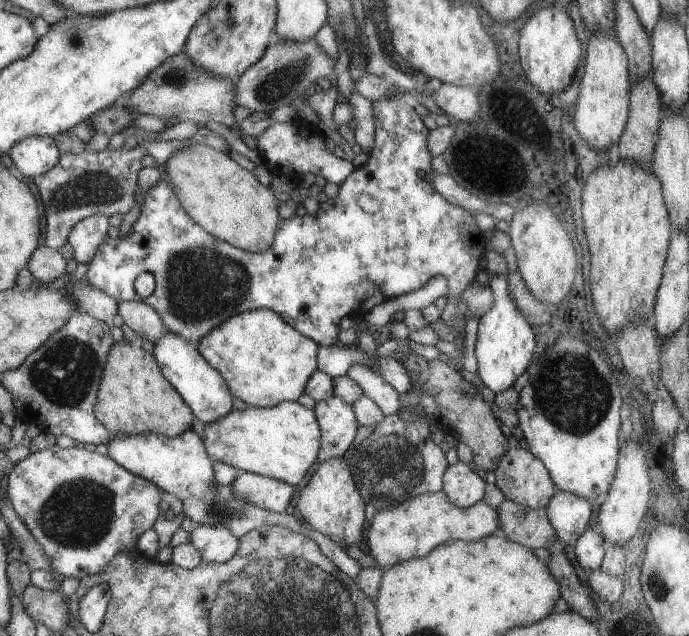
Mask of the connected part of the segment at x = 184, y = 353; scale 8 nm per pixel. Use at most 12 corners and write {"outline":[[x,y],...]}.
{"outline":[[165,331],[152,355],[204,425],[232,393],[192,343]]}

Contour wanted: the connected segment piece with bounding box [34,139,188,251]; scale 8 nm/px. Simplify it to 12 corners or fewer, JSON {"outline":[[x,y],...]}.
{"outline":[[187,140],[62,154],[34,178],[45,245],[133,206],[143,154],[161,167]]}

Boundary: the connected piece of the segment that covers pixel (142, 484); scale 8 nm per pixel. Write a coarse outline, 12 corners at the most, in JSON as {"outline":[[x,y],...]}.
{"outline":[[53,445],[6,492],[63,577],[96,575],[159,516],[159,487]]}

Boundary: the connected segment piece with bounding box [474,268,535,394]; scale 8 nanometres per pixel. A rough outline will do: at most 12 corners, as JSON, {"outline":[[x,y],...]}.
{"outline":[[486,268],[494,301],[478,320],[474,353],[493,394],[525,374],[535,340]]}

